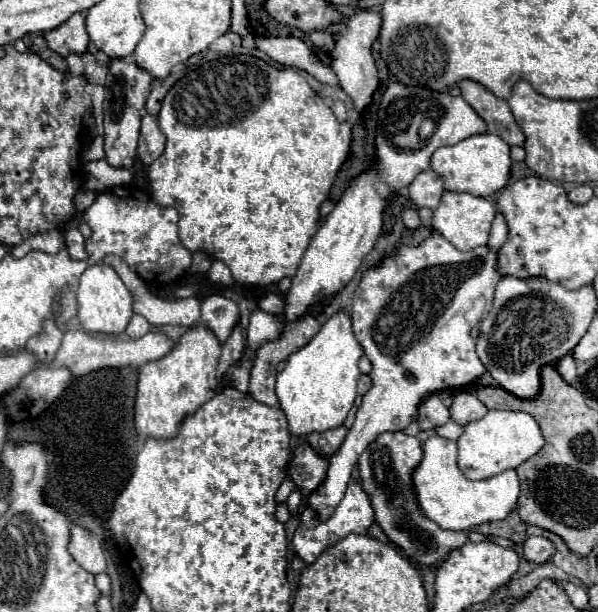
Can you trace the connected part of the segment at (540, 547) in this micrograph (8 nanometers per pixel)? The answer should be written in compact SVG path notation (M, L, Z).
M531 536L523 544L523 556L527 562L543 564L555 554L555 546L543 536Z

